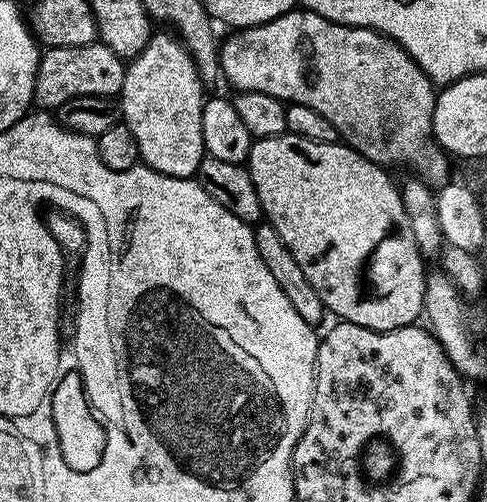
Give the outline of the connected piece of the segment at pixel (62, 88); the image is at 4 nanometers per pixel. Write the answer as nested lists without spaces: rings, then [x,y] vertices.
[[[100,42],[70,48],[45,48],[37,67],[34,101],[42,109],[56,110],[63,106],[63,102],[80,96],[116,97],[125,81],[126,67],[122,57],[115,55],[106,44]]]

